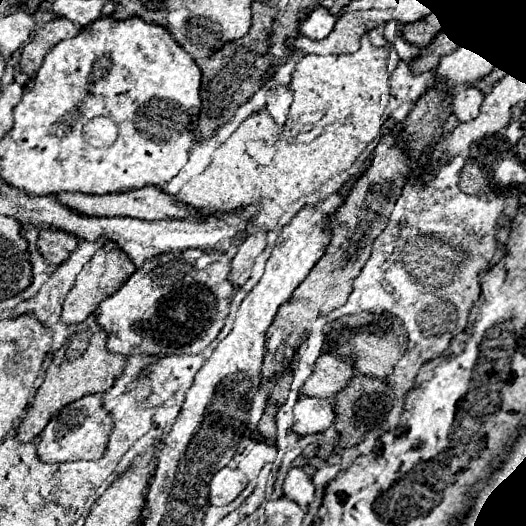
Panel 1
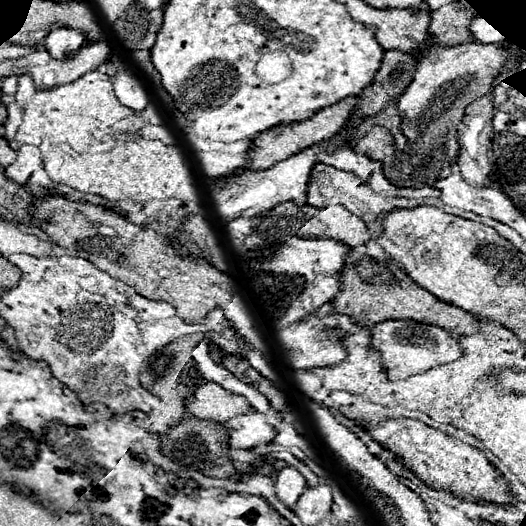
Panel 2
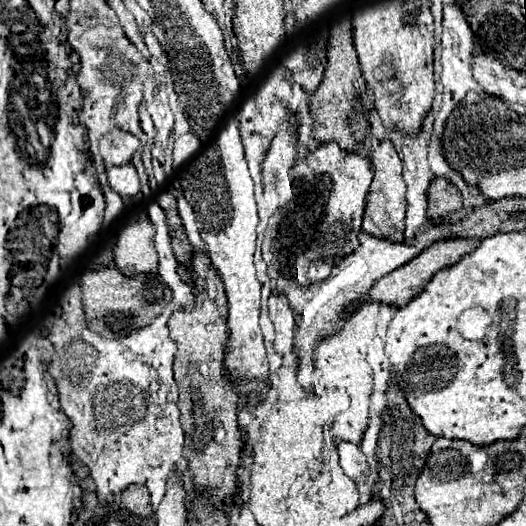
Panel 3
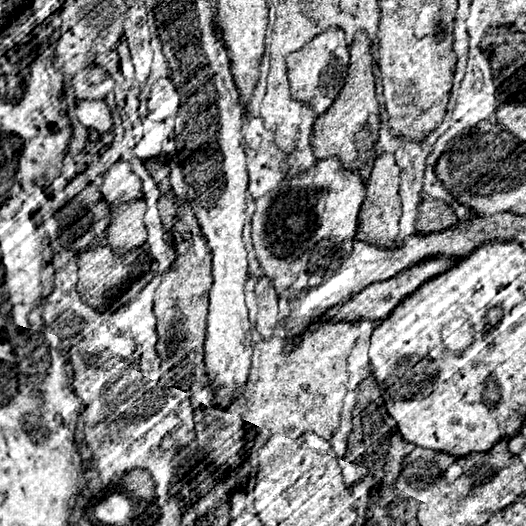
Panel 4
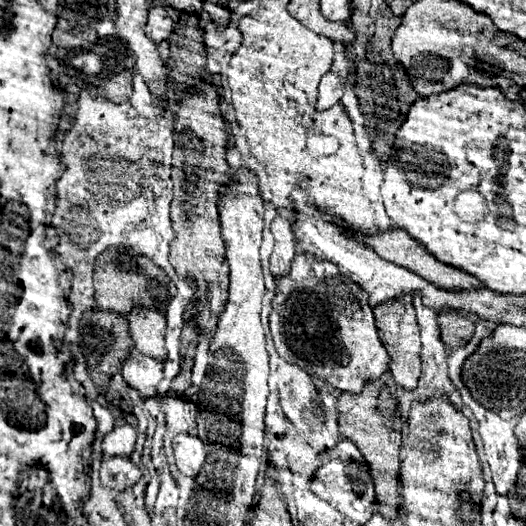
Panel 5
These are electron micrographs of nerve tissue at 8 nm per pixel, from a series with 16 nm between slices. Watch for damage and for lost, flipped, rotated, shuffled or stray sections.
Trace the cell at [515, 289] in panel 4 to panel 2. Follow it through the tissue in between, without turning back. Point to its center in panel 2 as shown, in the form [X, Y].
[219, 23]

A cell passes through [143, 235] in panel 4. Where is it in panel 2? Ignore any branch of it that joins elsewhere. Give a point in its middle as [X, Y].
[209, 400]

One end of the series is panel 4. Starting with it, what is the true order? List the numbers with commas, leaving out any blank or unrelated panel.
4, 1, 5, 3, 2

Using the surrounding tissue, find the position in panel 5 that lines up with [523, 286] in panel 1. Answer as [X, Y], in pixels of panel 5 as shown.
[20, 156]

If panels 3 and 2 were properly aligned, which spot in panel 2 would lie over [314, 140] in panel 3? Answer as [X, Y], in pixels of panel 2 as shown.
[327, 310]

